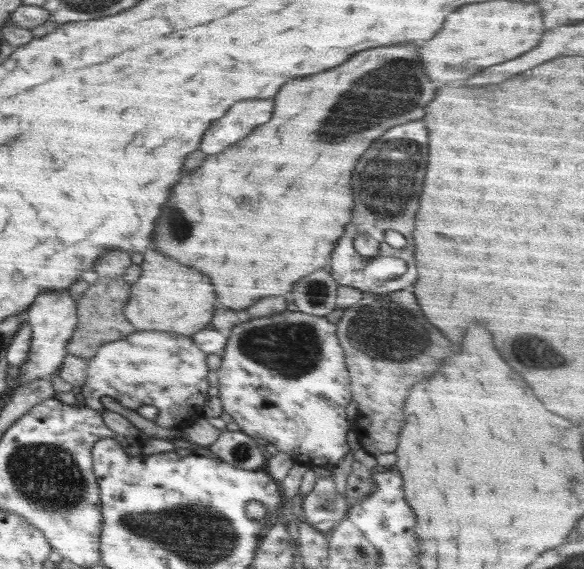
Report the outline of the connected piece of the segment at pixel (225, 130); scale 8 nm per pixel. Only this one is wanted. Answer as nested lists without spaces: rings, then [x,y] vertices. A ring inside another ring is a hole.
[[[273,99],[267,101],[239,101],[221,117],[215,121],[209,131],[205,133],[199,149],[207,155],[221,153],[233,143],[241,141],[243,137],[251,135],[255,127],[267,123],[273,115]]]

